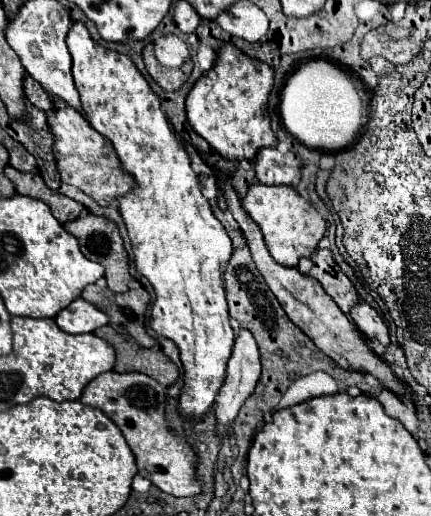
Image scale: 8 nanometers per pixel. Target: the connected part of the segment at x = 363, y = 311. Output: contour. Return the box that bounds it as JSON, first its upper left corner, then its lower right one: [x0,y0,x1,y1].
[350,303,390,347]

